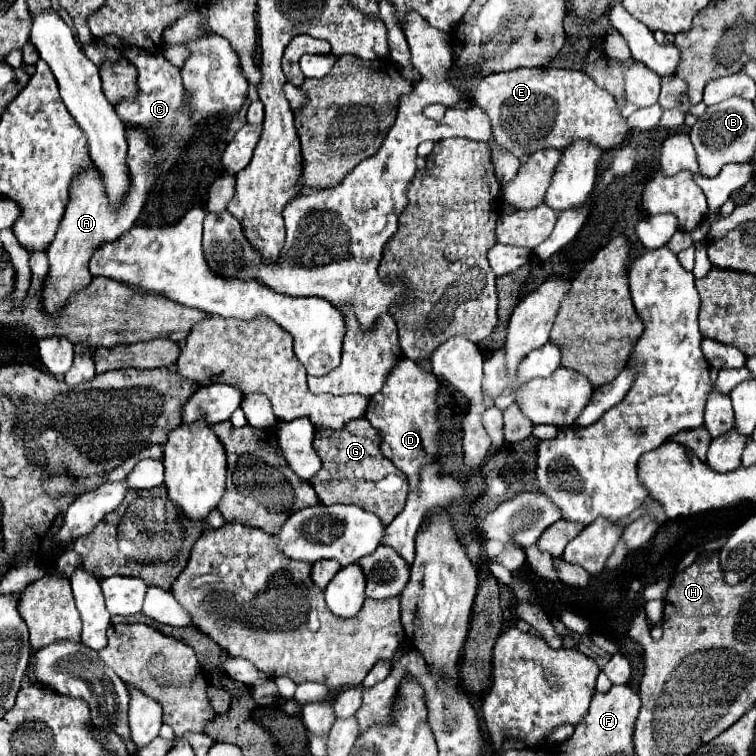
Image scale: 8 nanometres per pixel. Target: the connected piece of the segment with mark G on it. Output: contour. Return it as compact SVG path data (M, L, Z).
M357 419L345 427L345 431L317 431L313 447L317 455L323 461L321 471L313 477L311 485L317 491L317 497L325 505L333 503L353 503L361 509L375 513L383 525L389 525L405 507L407 501L407 489L399 489L397 493L385 493L377 489L377 483L385 479L389 473L397 473L399 469L381 455L379 449L381 437L373 427L367 423L367 419Z

